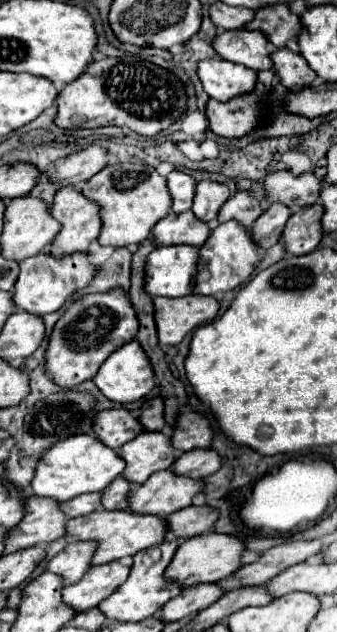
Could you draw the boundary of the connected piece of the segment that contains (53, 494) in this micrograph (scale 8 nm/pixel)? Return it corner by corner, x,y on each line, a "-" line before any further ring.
71,435
53,443
37,461
35,477
31,481
33,493
37,497
49,497
55,501
69,501
69,497
77,497
81,493
103,491
115,477
119,477
125,469
125,461
117,457
115,451
101,445
93,435

